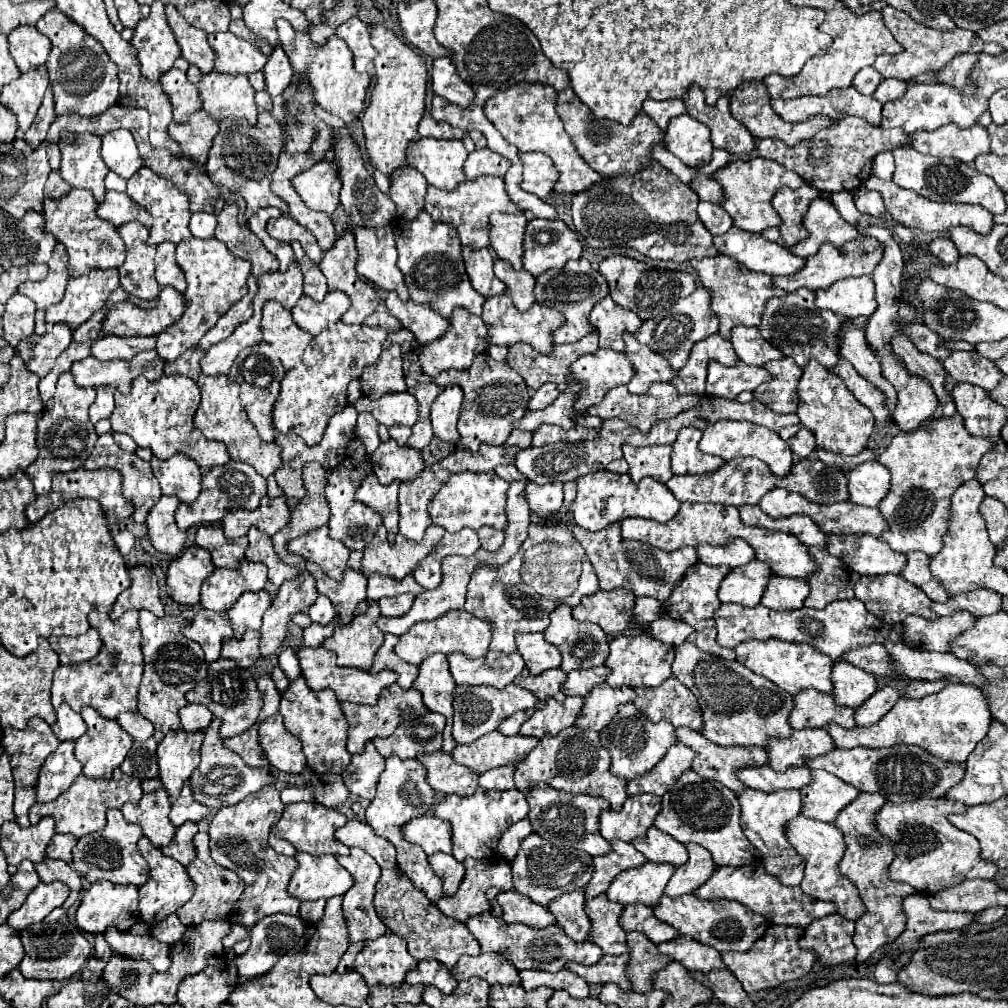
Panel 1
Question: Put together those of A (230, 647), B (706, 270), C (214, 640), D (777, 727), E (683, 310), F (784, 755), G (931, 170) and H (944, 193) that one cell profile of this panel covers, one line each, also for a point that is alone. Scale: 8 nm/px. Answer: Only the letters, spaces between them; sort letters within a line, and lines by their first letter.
A
B
C
D
E
F
G H

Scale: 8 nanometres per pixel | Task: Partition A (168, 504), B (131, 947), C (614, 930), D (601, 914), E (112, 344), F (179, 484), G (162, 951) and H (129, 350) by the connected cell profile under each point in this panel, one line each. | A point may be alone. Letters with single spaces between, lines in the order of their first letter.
A
B G
C D
E H
F

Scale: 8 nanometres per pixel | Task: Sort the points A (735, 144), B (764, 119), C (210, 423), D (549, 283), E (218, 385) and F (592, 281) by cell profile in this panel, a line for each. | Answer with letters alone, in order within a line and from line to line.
A
B
C E
D F

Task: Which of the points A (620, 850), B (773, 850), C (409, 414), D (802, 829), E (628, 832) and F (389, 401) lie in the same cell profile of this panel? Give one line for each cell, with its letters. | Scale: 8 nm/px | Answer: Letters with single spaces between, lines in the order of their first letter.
A
B
C F
D
E

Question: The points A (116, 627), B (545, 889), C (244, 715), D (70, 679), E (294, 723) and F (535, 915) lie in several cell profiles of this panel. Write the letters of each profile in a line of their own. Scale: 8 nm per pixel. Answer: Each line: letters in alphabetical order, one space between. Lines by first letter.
A D
B
C
E
F

